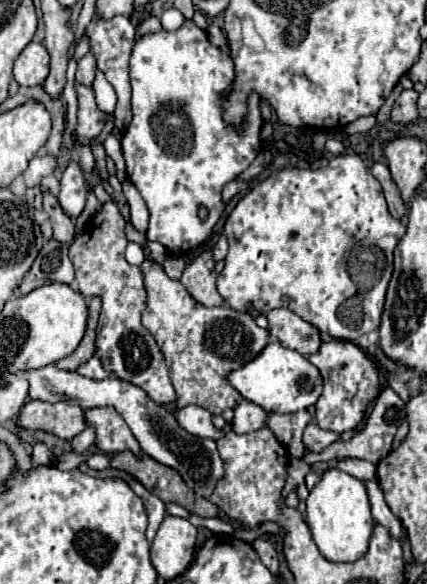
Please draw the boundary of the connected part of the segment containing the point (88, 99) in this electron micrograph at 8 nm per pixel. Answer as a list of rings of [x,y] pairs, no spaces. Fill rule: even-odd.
[[[76,85],[76,93],[78,93],[78,125],[76,125],[76,143],[78,145],[88,145],[92,147],[94,145],[94,139],[102,133],[102,127],[106,123],[106,117],[110,115],[104,115],[98,111],[96,107],[96,101],[94,101],[94,91],[92,87],[84,87],[84,85]]]

